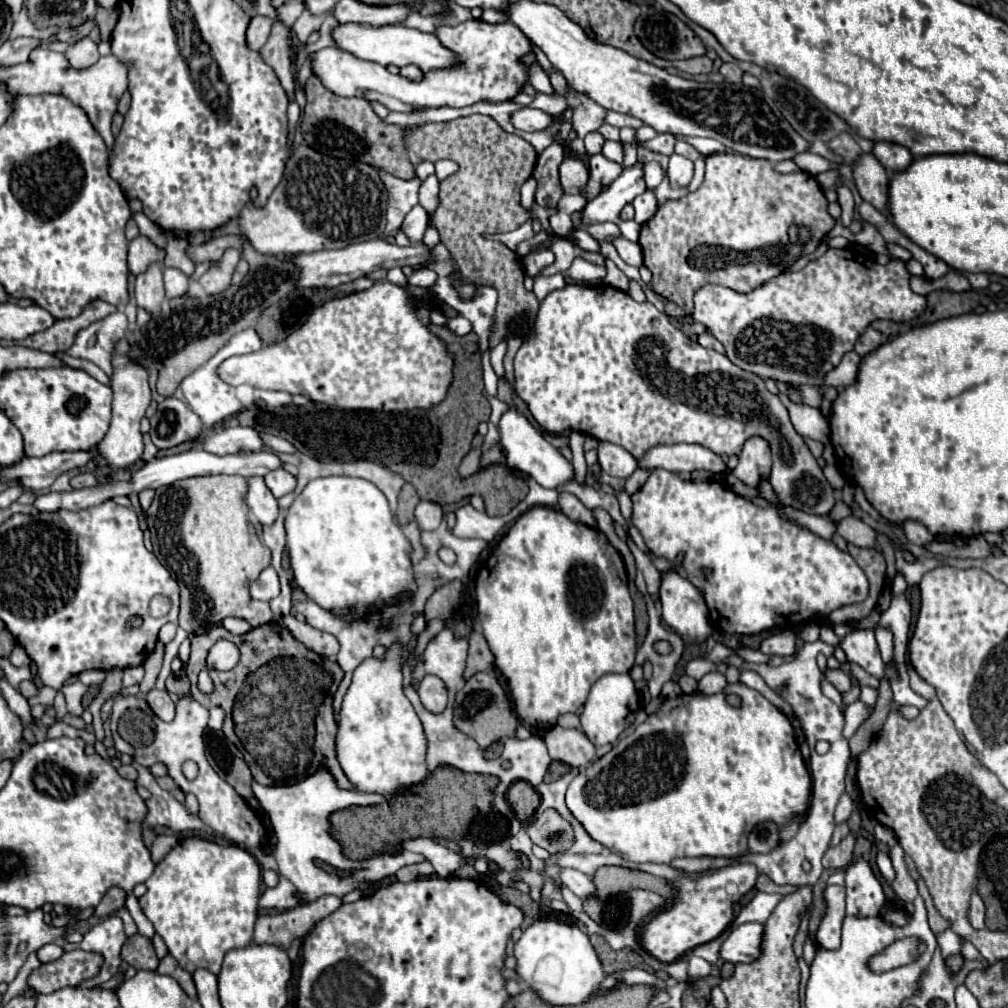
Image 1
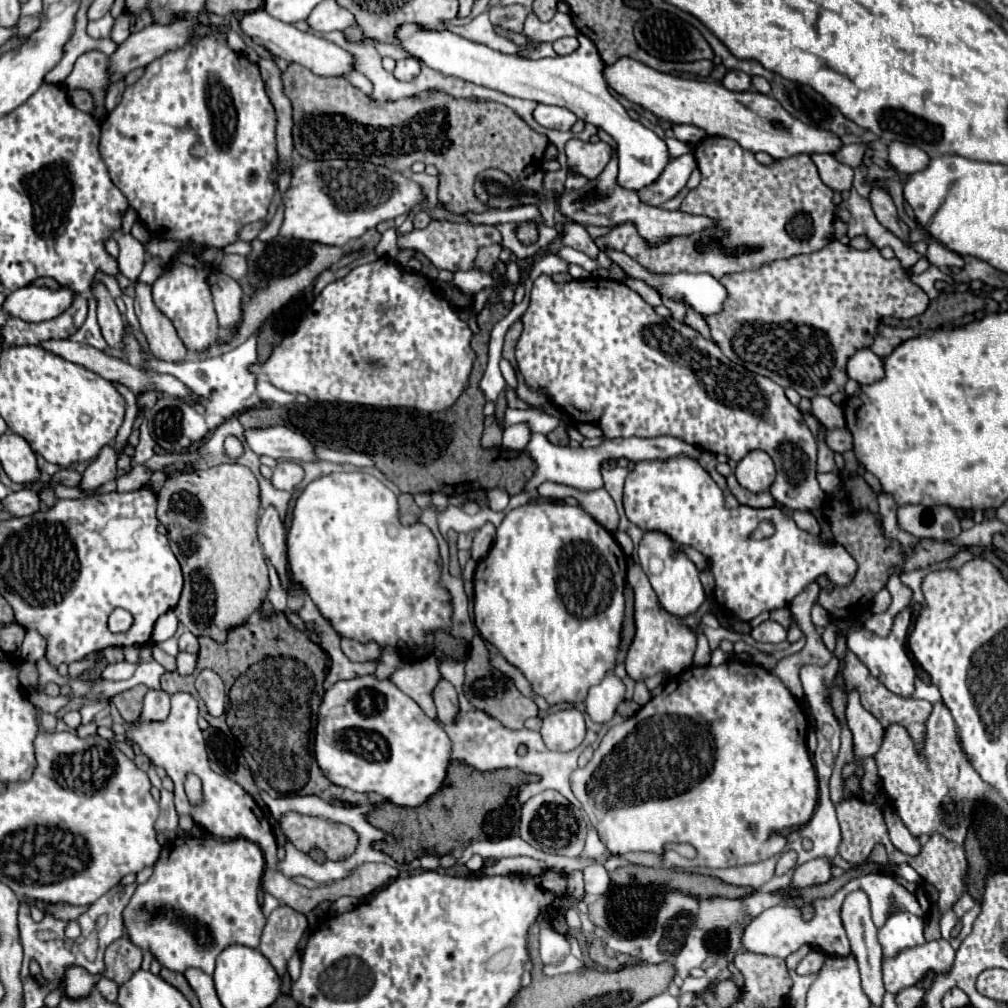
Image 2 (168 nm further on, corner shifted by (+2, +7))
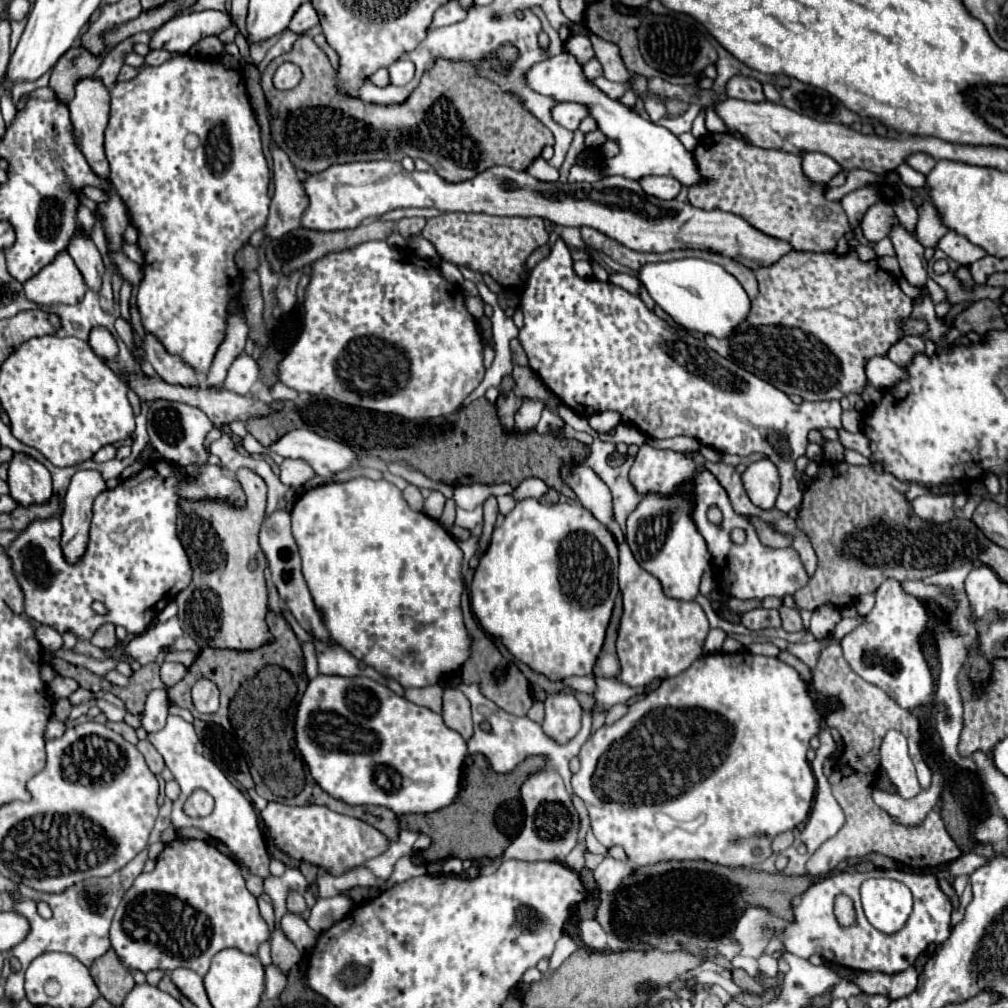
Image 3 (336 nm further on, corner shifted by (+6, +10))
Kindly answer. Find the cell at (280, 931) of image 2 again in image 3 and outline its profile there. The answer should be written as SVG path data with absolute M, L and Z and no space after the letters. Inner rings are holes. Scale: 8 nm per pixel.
M275 964L267 966L267 970L265 970L265 996L269 1000L275 1000L283 992L285 986L287 986L287 978L283 976L283 972Z

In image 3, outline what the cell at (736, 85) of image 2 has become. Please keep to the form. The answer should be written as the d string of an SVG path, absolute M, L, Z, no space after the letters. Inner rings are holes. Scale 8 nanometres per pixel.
M733 76L727 82L727 96L745 100L745 102L765 102L767 100L763 94L761 82L753 78L743 78L743 76Z

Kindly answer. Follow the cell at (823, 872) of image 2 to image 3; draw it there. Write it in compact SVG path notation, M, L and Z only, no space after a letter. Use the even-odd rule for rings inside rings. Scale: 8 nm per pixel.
M827 642L821 648L817 666L813 670L813 688L821 698L837 696L837 708L827 714L825 722L827 726L837 728L845 742L845 750L837 762L837 768L829 776L833 796L837 798L837 802L841 804L845 812L845 824L833 838L823 842L821 848L809 858L807 872L817 874L817 876L827 876L829 872L835 870L835 866L841 860L861 858L871 852L885 854L909 868L933 868L933 866L941 866L945 862L959 858L961 850L953 842L953 838L947 834L945 824L937 810L931 810L925 816L925 820L917 826L903 826L895 818L889 818L889 814L885 814L885 810L881 810L873 802L873 782L879 770L879 760L881 760L879 746L881 746L883 736L889 730L899 730L907 738L909 754L911 754L911 760L915 762L921 788L923 790L929 788L931 770L921 756L919 722L907 710L899 708L881 688L859 678L845 662L839 642Z

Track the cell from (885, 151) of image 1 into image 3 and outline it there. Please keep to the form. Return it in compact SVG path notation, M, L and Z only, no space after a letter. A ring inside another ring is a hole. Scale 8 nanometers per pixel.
M919 152L919 154L909 156L909 158L907 158L907 164L909 164L911 168L923 172L923 174L929 174L929 170L933 170L933 166L937 164L937 160L931 158L931 156L927 156L927 154L921 154L921 152Z

